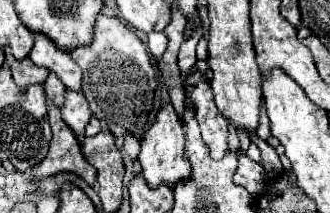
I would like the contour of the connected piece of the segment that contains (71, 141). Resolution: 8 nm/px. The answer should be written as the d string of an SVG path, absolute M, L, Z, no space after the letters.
M49 103L47 109L49 109L47 119L53 129L53 139L51 139L47 157L39 165L35 165L35 169L31 169L31 179L43 179L61 171L71 171L83 177L89 185L95 185L95 179L97 179L95 167L89 165L87 159L83 157L81 143L75 137L73 129L65 125L65 121L61 119L57 105Z

